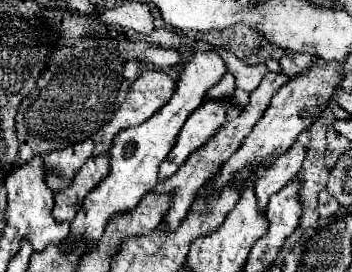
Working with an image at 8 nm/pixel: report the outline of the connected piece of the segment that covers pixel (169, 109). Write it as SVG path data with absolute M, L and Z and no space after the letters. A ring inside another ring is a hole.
M194 51L192 57L184 63L178 79L176 79L176 89L170 101L156 111L148 121L144 121L138 127L128 127L122 129L112 143L110 151L110 173L104 177L82 201L76 219L72 221L72 235L66 239L66 247L70 247L70 241L74 237L84 237L88 239L88 247L94 247L98 239L102 237L102 231L108 223L108 219L118 213L118 211L128 211L134 205L138 205L140 197L154 189L158 183L158 167L164 161L164 157L170 153L170 149L176 143L176 137L188 119L188 115L204 101L206 91L214 87L222 75L226 73L226 63L224 59L214 51Z

